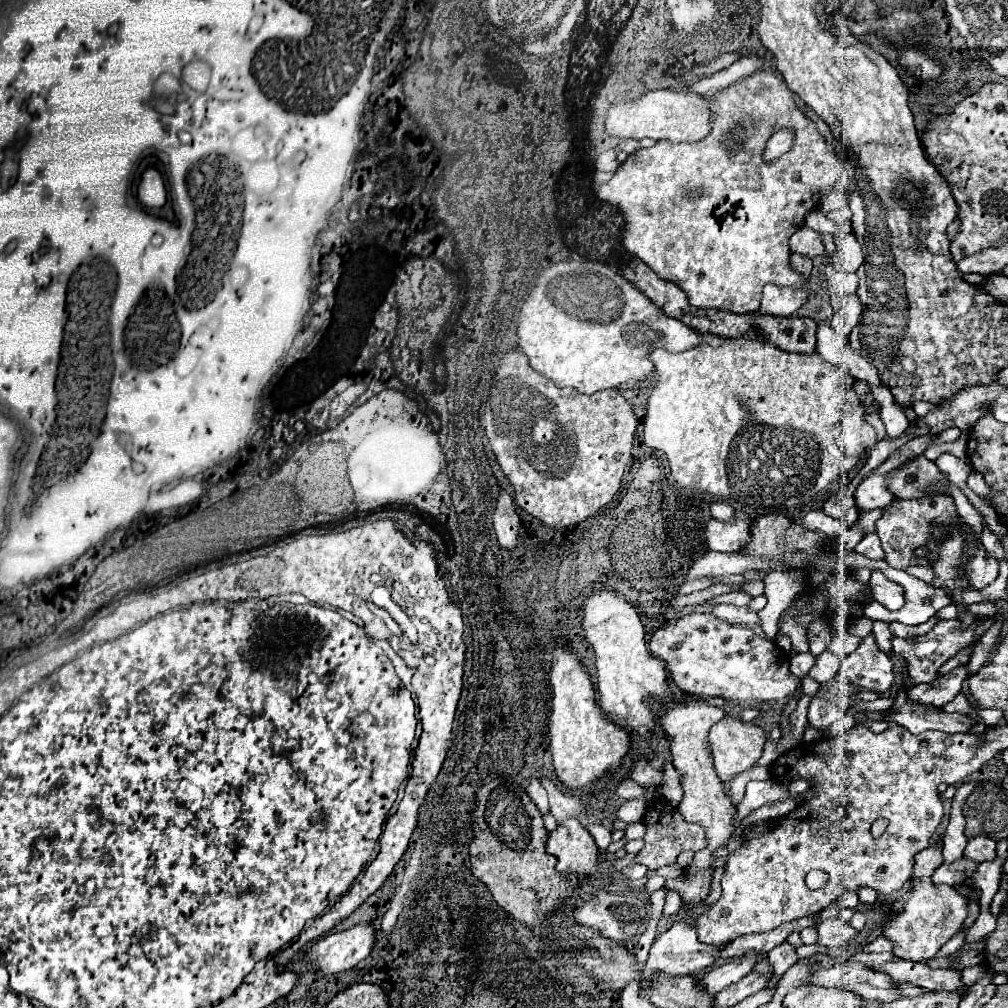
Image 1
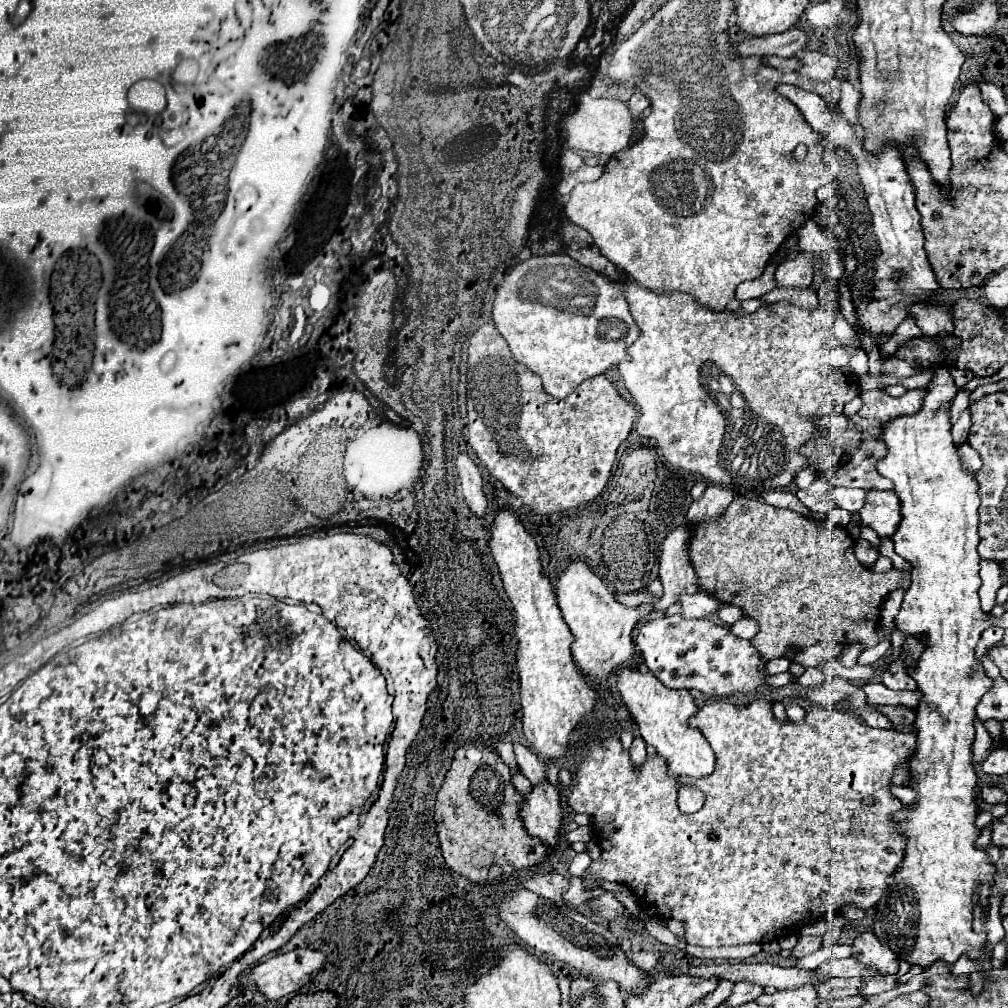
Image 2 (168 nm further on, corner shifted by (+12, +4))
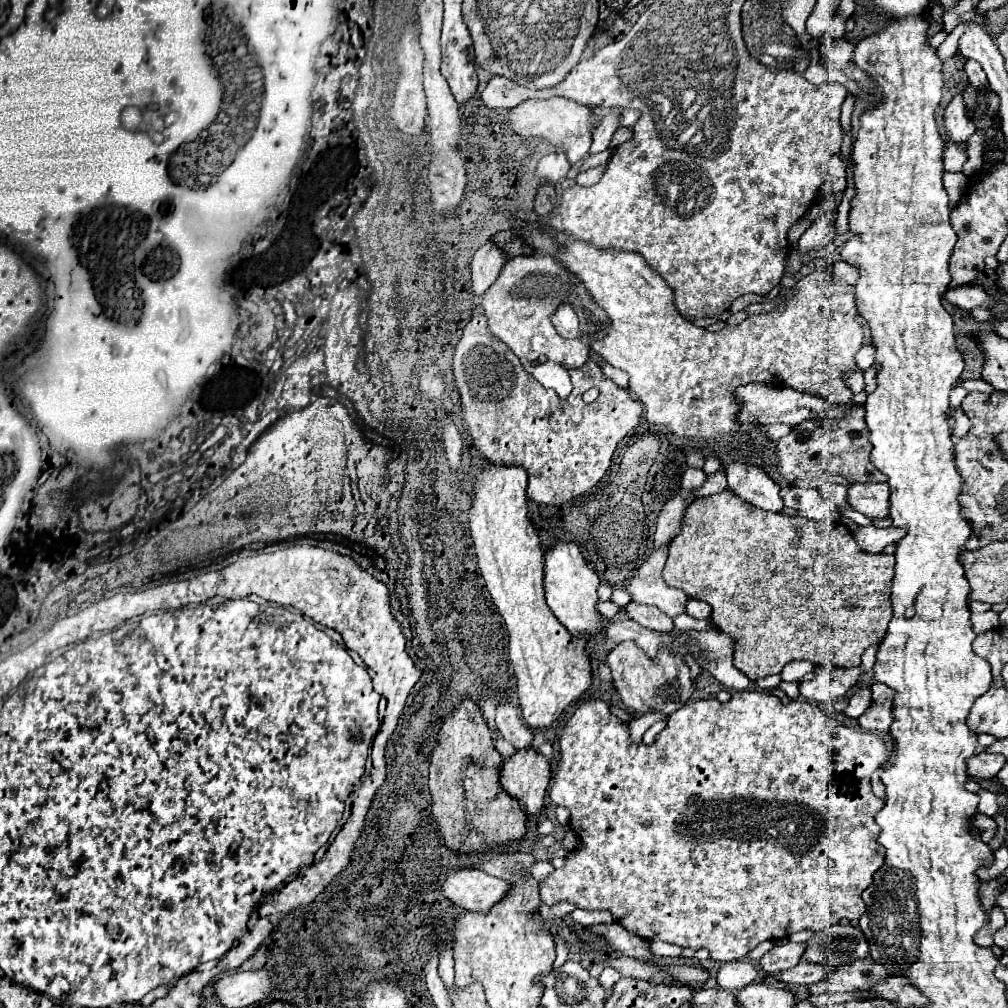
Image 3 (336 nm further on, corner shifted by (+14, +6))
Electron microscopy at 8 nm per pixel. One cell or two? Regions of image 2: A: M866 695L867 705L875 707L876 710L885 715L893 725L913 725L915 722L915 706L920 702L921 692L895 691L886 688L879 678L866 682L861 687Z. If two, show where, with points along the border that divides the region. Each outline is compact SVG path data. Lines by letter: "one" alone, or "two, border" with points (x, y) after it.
A: two, border (876, 708), (886, 705), (905, 705), (913, 710)

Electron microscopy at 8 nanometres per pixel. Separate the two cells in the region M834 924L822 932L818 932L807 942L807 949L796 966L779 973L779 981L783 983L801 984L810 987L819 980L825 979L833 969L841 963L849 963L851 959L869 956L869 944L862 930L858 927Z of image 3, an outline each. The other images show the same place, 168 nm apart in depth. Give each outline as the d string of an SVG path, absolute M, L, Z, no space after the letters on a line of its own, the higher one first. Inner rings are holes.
M834 924L818 932L807 942L807 949L801 959L810 963L823 963L831 969L851 959L869 956L869 944L858 927Z
M801 960L796 966L779 973L779 981L810 987L811 984L825 979L831 972L831 967L828 967L826 964L810 963Z

